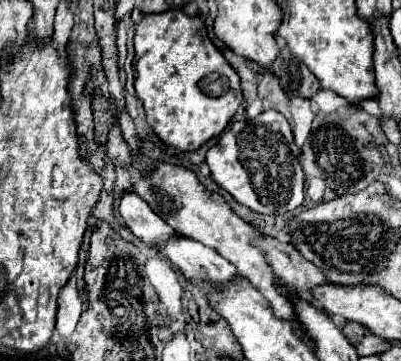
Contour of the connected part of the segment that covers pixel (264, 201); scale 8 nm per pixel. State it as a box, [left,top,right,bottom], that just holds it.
[205,109,305,215]

